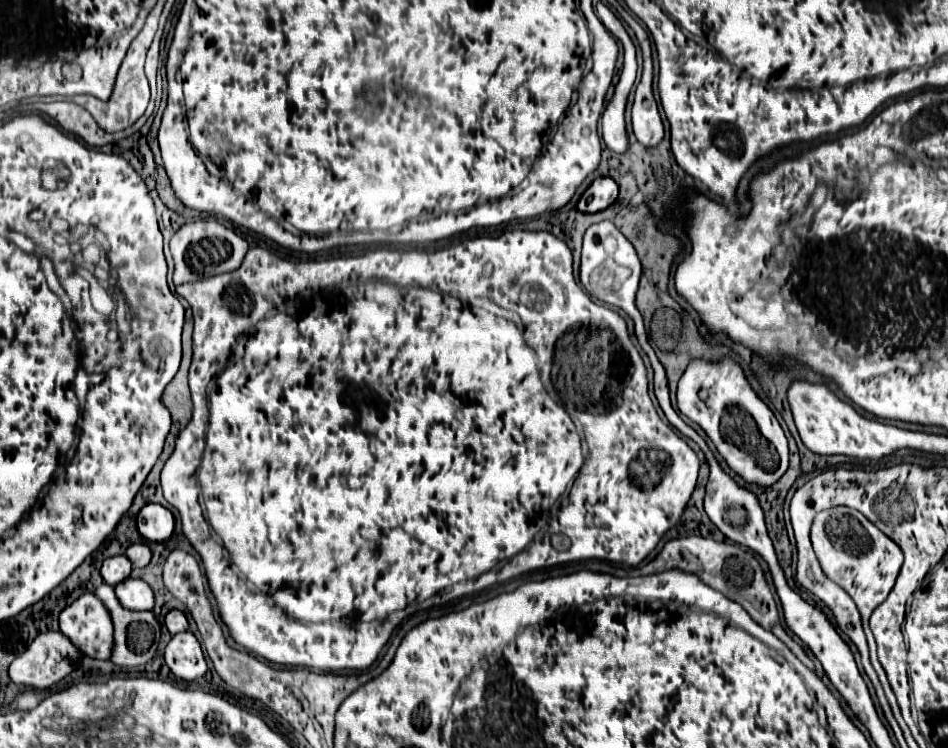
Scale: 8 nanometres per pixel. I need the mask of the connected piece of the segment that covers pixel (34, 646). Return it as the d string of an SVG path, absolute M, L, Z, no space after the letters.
M53 631L41 633L9 665L9 677L17 685L25 685L25 687L33 687L33 689L49 689L51 685L55 685L57 681L61 681L65 675L71 673L71 669L75 667L79 657L81 657L81 653L61 633L53 633Z

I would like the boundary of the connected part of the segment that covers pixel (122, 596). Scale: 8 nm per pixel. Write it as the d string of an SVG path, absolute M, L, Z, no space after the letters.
M125 579L115 585L115 595L125 609L131 611L151 611L153 609L153 591L141 579Z

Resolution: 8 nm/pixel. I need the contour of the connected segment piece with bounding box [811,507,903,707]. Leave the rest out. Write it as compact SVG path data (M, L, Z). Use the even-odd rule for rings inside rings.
M833 507L833 509L817 513L813 527L811 527L811 543L813 543L813 549L817 553L823 573L831 581L835 581L841 589L845 589L849 593L849 597L855 601L855 605L861 613L861 619L863 619L863 629L867 635L869 651L871 651L871 663L873 663L875 671L879 673L879 679L881 679L881 685L885 689L889 703L893 703L893 707L895 707L893 691L889 687L887 677L883 675L883 669L881 669L877 657L875 657L877 651L875 651L873 633L869 629L869 617L871 617L873 609L887 599L889 591L895 585L895 579L897 579L899 569L903 565L901 549L885 533L881 533L867 517L863 517L859 511L855 511L851 507Z

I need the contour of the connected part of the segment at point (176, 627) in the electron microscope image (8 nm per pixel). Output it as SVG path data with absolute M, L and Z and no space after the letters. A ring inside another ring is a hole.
M179 609L169 611L169 613L165 615L165 627L169 629L171 635L181 633L181 631L187 631L187 617L185 617L185 613L179 611Z

